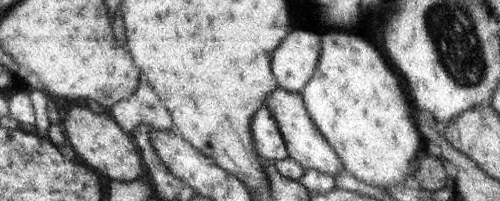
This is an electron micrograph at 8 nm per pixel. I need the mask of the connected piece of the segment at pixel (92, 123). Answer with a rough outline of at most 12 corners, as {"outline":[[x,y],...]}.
{"outline":[[79,103],[61,122],[78,160],[140,178],[138,146],[111,115]]}

